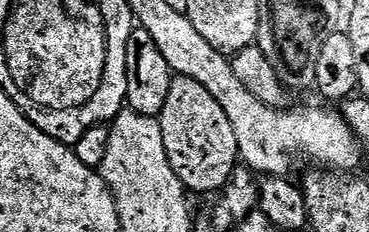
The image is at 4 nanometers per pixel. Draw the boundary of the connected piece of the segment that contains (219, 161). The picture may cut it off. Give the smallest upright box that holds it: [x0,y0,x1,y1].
[162,76,239,194]

